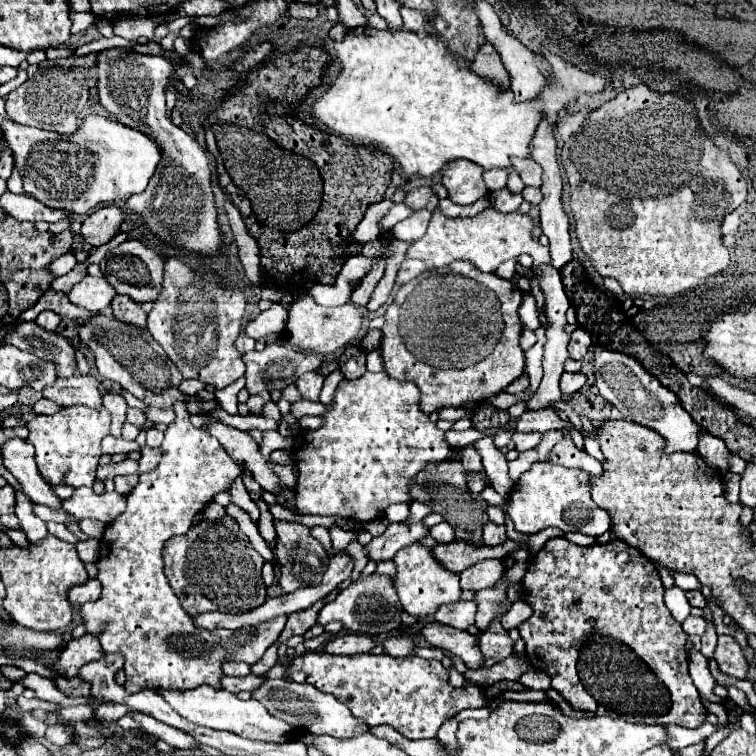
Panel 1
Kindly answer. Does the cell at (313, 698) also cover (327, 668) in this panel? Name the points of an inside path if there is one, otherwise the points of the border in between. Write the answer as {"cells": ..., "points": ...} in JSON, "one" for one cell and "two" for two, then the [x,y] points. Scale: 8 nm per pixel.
{"cells":"two","points":[[288,678],[295,681],[295,683],[308,683],[323,693],[333,695],[341,703],[348,705],[353,717],[369,728]]}

